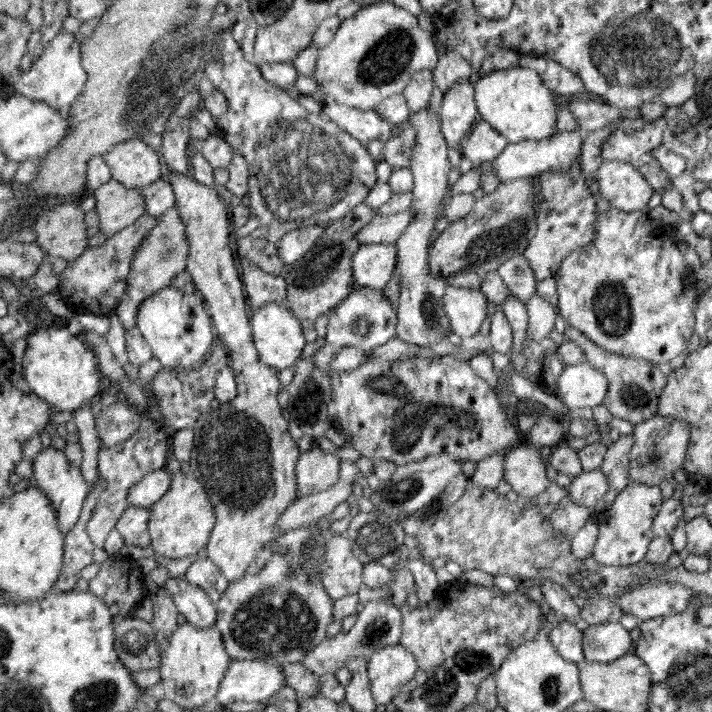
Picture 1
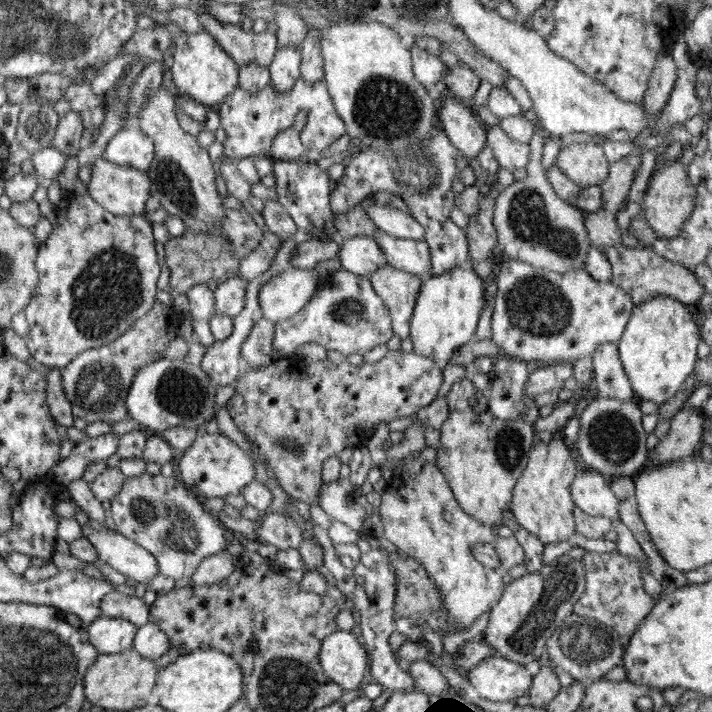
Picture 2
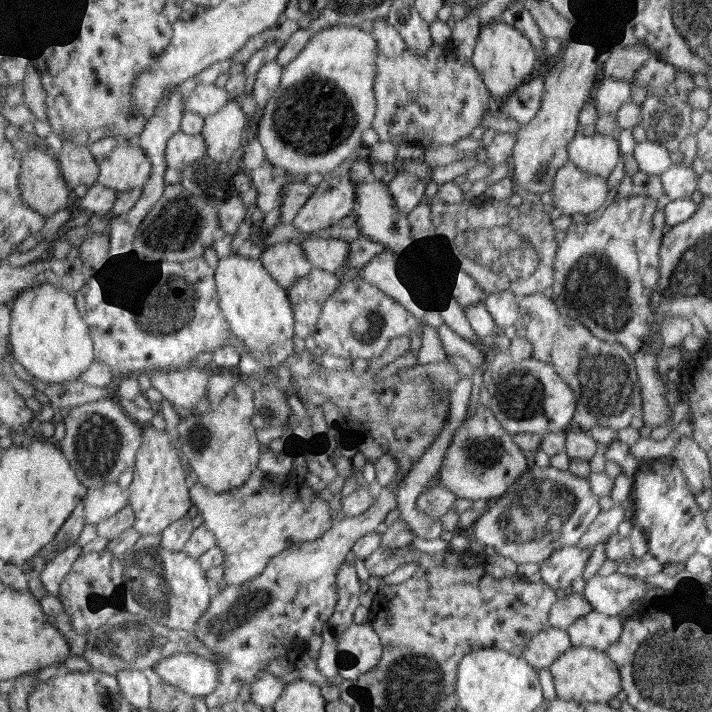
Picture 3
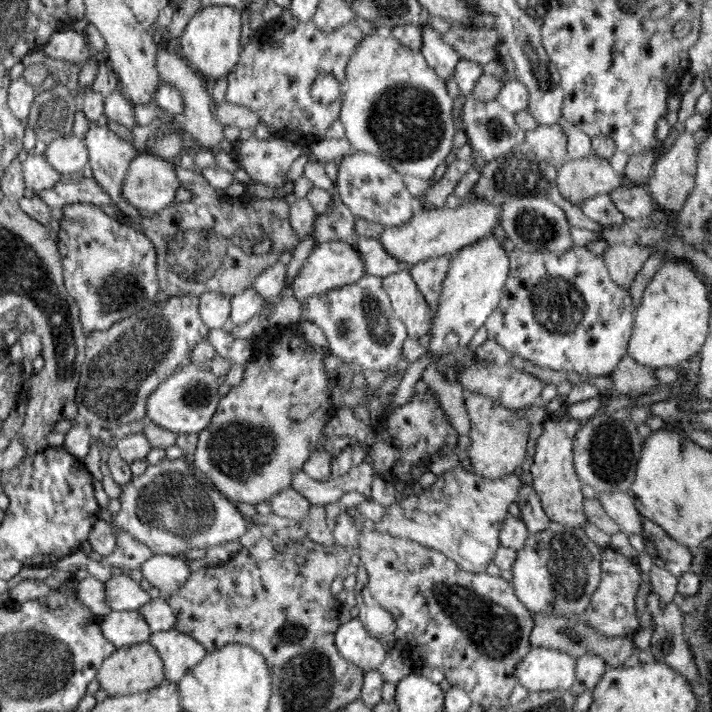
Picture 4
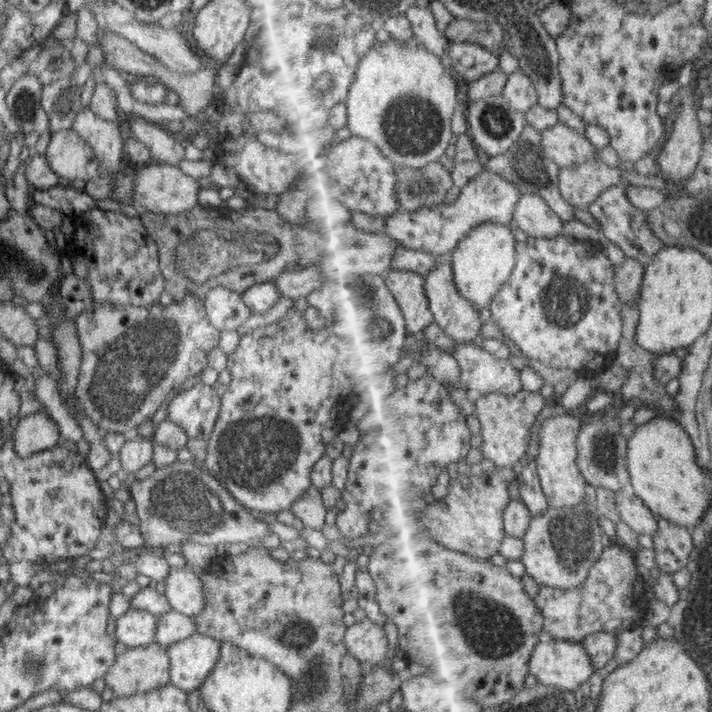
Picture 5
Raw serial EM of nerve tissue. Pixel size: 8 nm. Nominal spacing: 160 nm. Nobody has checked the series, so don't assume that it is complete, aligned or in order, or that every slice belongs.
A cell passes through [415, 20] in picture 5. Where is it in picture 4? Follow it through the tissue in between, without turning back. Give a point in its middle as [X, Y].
[441, 57]

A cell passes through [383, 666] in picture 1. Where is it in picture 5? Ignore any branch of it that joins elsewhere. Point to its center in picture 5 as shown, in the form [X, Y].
[365, 641]

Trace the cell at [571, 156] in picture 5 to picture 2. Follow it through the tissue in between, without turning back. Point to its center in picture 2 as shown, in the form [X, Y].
[511, 156]

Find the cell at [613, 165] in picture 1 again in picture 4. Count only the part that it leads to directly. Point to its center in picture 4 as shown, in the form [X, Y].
[151, 184]

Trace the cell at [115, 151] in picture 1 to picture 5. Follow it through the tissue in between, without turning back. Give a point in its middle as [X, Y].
[580, 186]

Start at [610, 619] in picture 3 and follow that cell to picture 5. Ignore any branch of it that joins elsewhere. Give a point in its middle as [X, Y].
[137, 627]

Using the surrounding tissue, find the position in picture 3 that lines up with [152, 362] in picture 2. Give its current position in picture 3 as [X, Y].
[559, 362]

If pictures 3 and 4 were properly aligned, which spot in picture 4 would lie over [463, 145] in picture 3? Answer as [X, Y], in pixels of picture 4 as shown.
[248, 145]

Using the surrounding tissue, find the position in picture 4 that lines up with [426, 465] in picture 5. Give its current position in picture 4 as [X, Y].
[428, 469]

